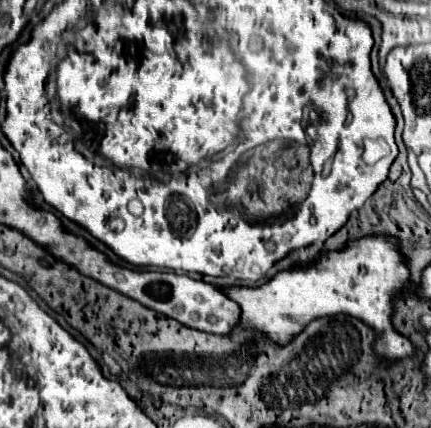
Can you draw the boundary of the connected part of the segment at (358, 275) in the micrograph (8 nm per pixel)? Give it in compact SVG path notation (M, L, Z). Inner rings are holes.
M372 235L359 239L355 243L349 243L349 247L345 251L323 253L321 261L317 261L315 265L309 265L307 269L291 269L291 271L277 273L269 283L261 285L259 289L233 287L233 289L225 289L225 293L241 305L243 315L241 315L239 327L263 329L263 333L267 333L267 337L271 337L275 343L287 343L295 333L299 333L303 329L303 325L307 325L307 321L311 321L315 317L347 313L347 315L359 317L361 321L369 323L379 333L379 337L375 341L375 351L379 355L395 361L395 359L413 355L409 339L397 335L395 329L391 327L391 319L389 319L391 317L391 298L397 292L403 293L408 287L410 287L409 270L405 258L399 251L397 239L384 235Z

